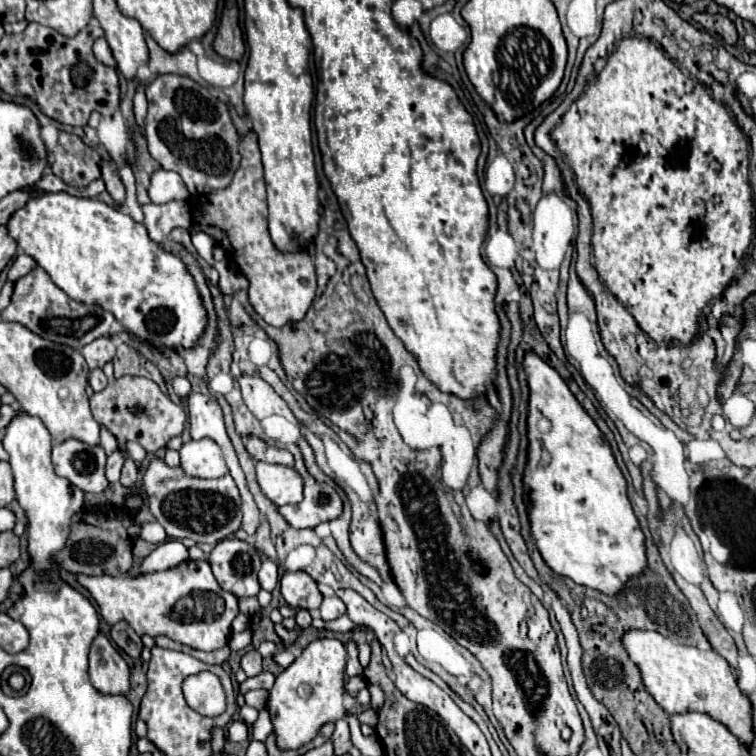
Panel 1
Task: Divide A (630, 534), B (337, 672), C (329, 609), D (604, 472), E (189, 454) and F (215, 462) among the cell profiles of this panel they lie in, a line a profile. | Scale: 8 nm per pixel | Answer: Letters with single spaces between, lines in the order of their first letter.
A D
B
C
E F

